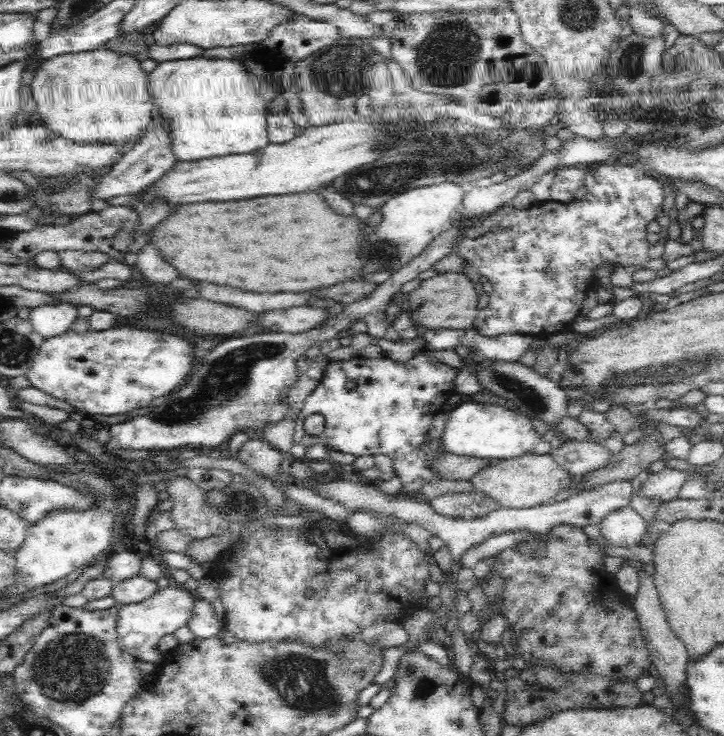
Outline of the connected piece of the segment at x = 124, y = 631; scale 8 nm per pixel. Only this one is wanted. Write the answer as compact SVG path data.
M164 588L153 592L148 598L134 604L122 605L117 612L117 643L126 654L131 654L137 661L154 663L162 659L157 645L166 634L172 634L190 618L194 596L187 589Z

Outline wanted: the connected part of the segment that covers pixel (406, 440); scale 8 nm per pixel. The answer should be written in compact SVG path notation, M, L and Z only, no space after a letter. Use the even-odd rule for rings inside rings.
M425 354L414 356L405 363L394 363L387 356L378 359L366 359L355 356L349 360L330 361L324 368L318 384L311 389L311 393L304 398L294 418L294 443L308 449L312 446L325 446L357 458L360 456L388 455L394 461L394 468L402 468L397 472L402 478L404 491L400 493L420 499L421 487L431 479L438 479L436 474L424 468L426 452L418 452L418 444L422 444L424 434L436 412L443 409L446 400L451 396L453 388L454 368L441 362L435 362ZM353 380L354 386L348 388L346 384ZM318 413L326 418L325 432L316 438L308 437L303 429L303 420L310 414Z

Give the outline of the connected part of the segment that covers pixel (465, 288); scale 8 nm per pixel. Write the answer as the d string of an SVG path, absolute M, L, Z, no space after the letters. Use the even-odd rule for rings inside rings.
M452 271L437 273L420 282L418 288L408 295L410 310L414 312L417 324L423 330L474 329L475 320L480 311L476 308L478 295L472 286L473 282L474 279L467 277L463 272Z

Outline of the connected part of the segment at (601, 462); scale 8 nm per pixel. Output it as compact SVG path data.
M570 440L558 448L551 448L547 453L562 471L579 477L590 471L604 468L610 462L610 452L598 444Z

